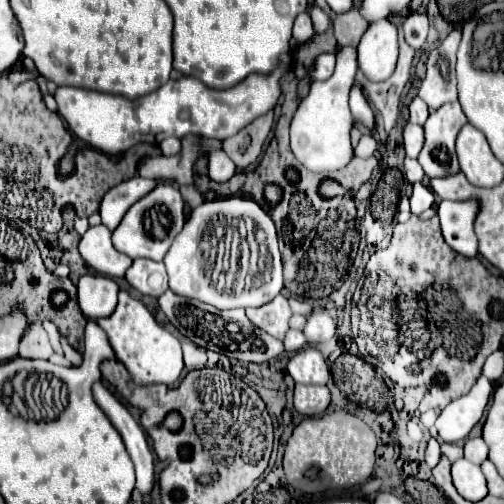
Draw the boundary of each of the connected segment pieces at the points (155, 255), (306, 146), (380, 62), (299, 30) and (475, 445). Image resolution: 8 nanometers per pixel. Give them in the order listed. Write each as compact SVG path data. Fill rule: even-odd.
M157 185L145 199L139 199L129 207L125 217L121 219L121 225L113 231L113 245L117 251L129 255L131 259L147 257L153 261L161 261L165 253L169 251L175 235L183 229L185 213L183 213L183 197L179 189L171 185Z
M343 47L337 51L335 73L321 83L311 83L309 95L299 103L291 121L291 151L293 155L315 173L337 171L353 159L349 133L353 129L353 115L349 111L349 91L357 71L357 51Z
M381 19L371 23L359 41L359 69L369 81L385 81L397 63L397 27Z
M309 13L297 15L295 25L293 25L293 37L297 39L299 45L313 37L313 25L311 25L311 19L309 19Z
M481 437L477 439L467 439L465 441L465 459L469 459L471 463L483 463L487 459L487 445Z

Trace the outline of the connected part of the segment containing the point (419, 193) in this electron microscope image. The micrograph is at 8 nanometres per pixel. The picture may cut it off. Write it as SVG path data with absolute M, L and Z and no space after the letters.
M415 183L413 185L413 195L411 195L411 213L415 215L421 215L423 211L431 209L435 203L435 195L429 187L421 185L421 183Z

